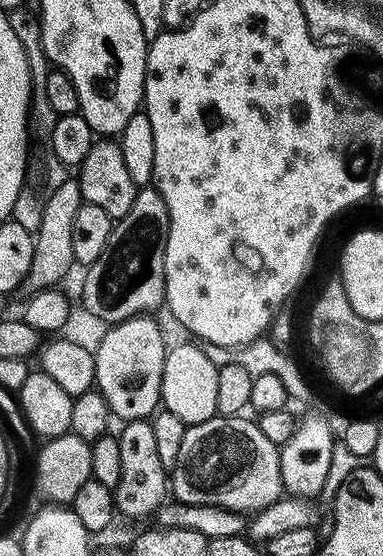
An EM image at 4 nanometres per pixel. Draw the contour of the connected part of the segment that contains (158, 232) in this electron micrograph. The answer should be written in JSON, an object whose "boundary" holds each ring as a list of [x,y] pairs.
{"boundary":[[[155,187],[138,188],[131,211],[114,224],[107,247],[103,247],[103,255],[99,255],[99,259],[95,259],[95,263],[84,270],[81,301],[86,311],[104,323],[118,325],[120,321],[144,317],[157,311],[153,309],[162,308],[165,305],[165,248],[168,234],[169,212],[167,203],[163,203],[163,195]]]}

